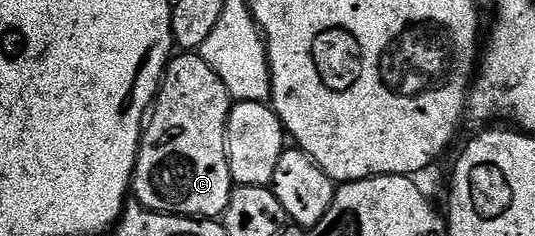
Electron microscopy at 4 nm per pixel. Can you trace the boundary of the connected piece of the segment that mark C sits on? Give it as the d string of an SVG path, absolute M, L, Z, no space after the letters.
M178 53L166 64L162 85L142 132L132 195L147 211L217 220L226 214L235 182L226 156L226 122L232 100L224 81L198 53Z

